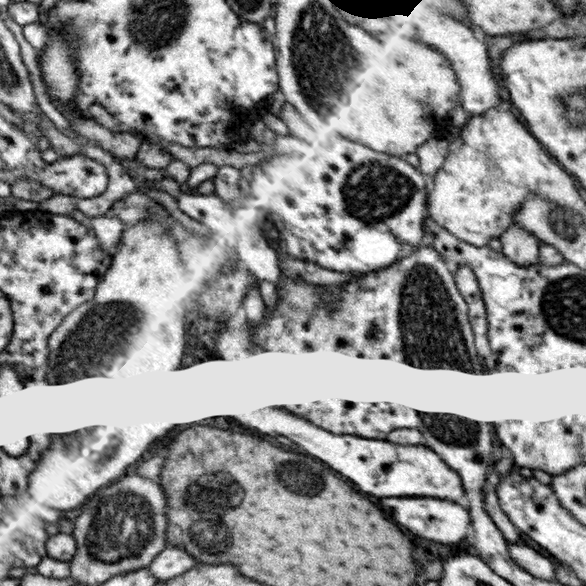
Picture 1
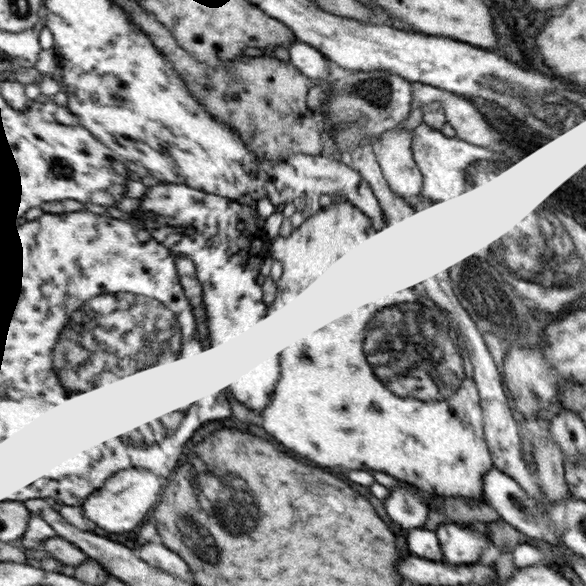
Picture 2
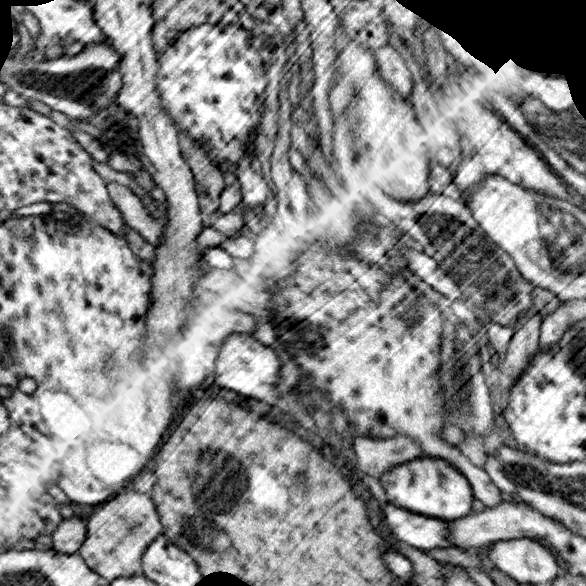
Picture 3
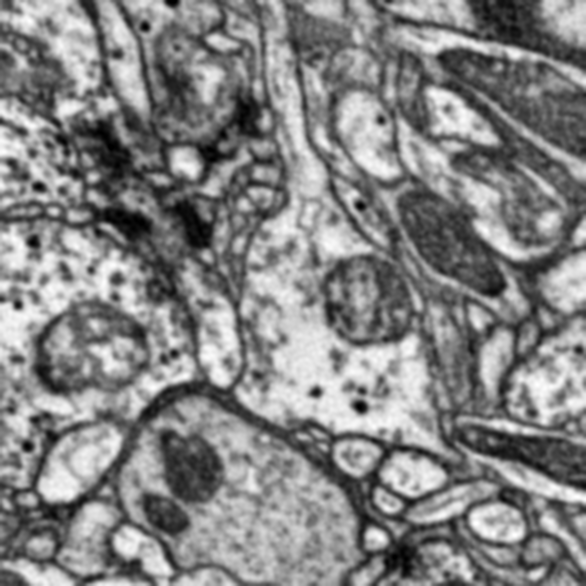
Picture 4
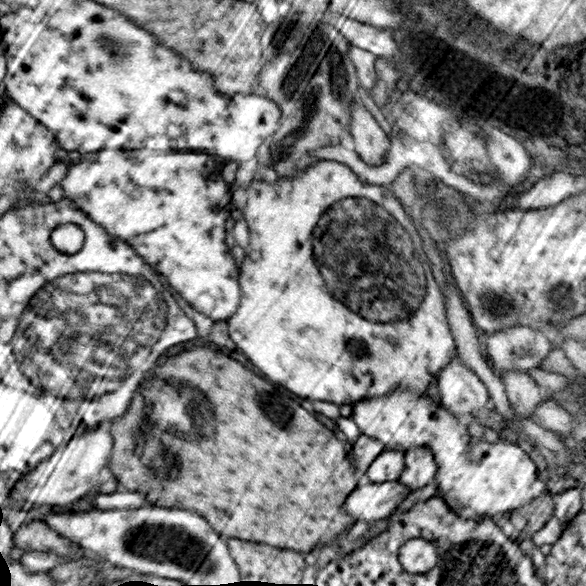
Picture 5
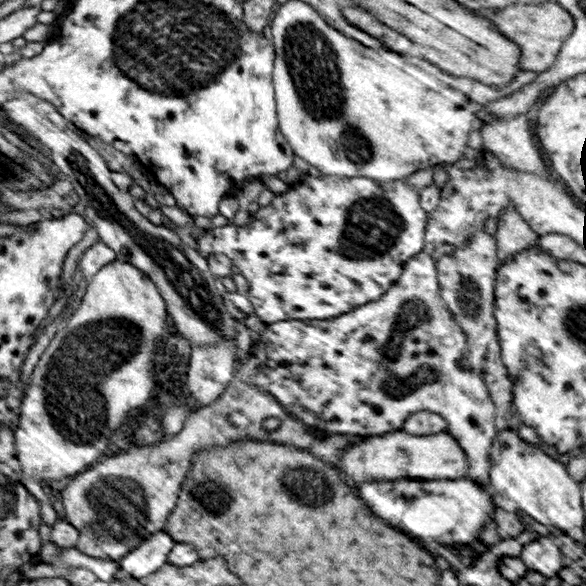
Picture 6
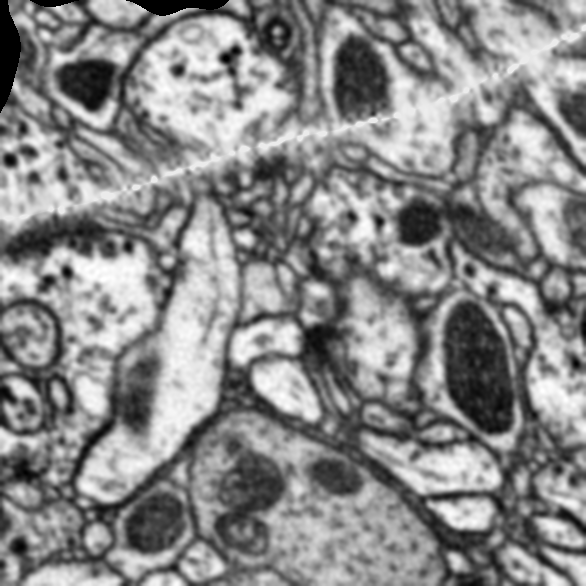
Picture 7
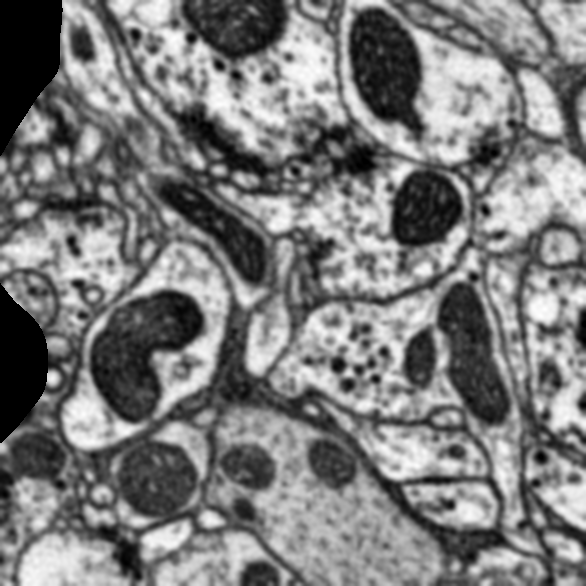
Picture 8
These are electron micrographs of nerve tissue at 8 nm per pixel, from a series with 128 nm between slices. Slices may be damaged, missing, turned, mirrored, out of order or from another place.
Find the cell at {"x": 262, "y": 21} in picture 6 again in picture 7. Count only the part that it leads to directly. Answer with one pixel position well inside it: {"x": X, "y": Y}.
{"x": 279, "y": 32}

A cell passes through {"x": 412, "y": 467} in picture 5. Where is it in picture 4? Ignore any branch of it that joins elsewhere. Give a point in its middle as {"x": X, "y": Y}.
{"x": 407, "y": 473}

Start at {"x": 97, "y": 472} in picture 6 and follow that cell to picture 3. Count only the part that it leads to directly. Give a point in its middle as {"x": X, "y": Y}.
{"x": 118, "y": 536}

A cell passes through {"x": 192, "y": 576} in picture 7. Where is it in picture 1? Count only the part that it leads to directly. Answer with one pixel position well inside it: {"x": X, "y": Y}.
{"x": 172, "y": 562}

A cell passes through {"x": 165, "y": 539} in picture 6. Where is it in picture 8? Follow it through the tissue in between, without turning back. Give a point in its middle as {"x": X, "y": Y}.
{"x": 154, "y": 545}

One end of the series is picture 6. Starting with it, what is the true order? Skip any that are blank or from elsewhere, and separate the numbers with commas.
6, 8, 1, 7, 3, 4, 2, 5

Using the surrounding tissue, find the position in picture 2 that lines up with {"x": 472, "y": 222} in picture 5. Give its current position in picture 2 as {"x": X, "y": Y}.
{"x": 522, "y": 318}

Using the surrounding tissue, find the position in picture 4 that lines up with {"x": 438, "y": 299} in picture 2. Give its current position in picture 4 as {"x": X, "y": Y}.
{"x": 393, "y": 243}

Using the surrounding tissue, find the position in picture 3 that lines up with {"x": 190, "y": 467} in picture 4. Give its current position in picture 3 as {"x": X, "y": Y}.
{"x": 209, "y": 476}

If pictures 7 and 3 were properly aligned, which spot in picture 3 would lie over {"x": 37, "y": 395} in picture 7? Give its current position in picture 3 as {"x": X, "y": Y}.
{"x": 8, "y": 410}

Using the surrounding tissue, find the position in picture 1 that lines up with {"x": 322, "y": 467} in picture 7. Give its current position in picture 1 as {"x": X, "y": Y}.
{"x": 281, "y": 468}

